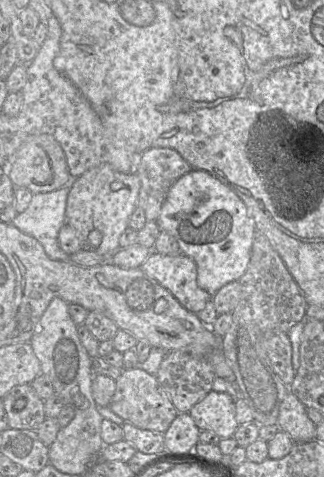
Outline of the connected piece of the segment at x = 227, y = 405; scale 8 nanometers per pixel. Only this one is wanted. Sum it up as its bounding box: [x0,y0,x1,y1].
[189,390,239,438]

